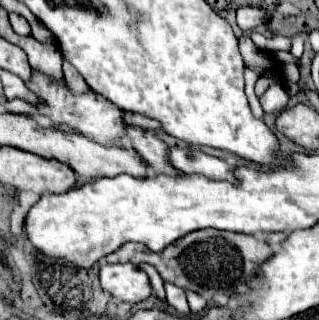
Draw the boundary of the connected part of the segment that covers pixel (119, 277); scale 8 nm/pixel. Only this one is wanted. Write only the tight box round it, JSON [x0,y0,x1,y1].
[100,263,152,303]

